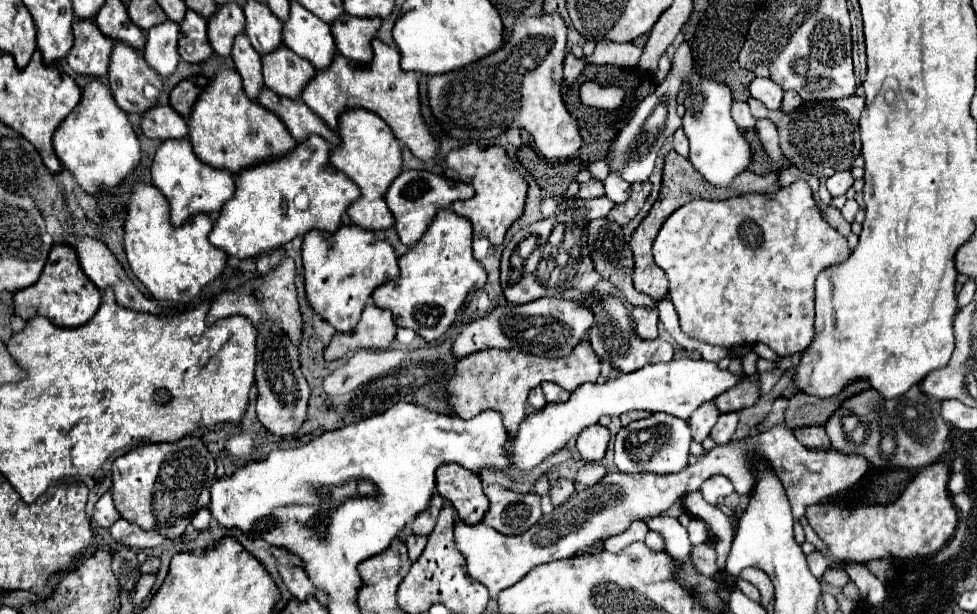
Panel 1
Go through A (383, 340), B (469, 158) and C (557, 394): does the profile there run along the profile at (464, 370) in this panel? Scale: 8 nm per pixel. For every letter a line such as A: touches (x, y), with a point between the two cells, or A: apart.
A: apart
B: apart
C: touches (557, 384)

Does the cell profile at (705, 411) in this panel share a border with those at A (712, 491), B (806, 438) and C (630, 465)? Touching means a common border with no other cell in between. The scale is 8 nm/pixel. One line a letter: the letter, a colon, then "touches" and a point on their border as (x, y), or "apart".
A: apart
B: apart
C: touches (690, 431)

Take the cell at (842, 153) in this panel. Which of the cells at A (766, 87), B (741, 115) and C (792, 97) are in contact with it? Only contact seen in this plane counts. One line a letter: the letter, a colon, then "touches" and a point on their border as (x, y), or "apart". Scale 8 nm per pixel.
A: touches (763, 104)
B: touches (751, 111)
C: touches (791, 111)

